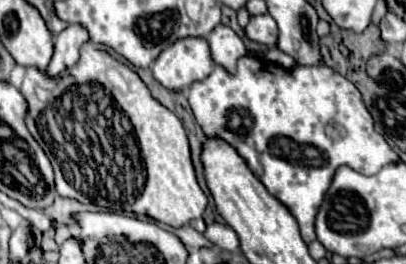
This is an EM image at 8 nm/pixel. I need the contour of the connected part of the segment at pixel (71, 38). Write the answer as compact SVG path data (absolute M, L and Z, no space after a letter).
M72 24L64 32L60 32L54 40L54 56L50 60L50 66L48 66L46 74L48 76L58 76L62 70L72 68L80 60L78 48L86 42L86 38L88 38L86 30L76 26L76 24Z

